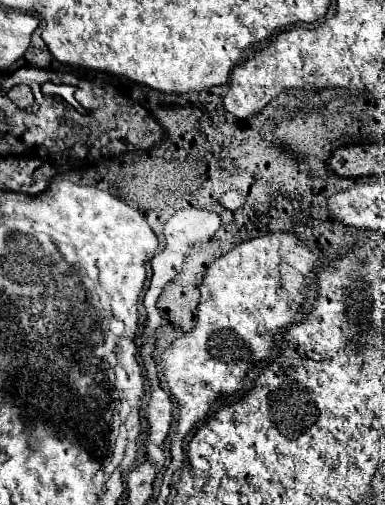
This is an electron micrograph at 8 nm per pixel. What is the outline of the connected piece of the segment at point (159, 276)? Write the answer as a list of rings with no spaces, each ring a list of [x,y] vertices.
[[[196,207],[180,209],[180,211],[176,211],[176,213],[168,219],[168,223],[166,223],[166,227],[164,227],[166,247],[164,247],[162,253],[154,255],[152,261],[150,261],[154,275],[152,275],[150,287],[148,287],[146,295],[144,295],[144,307],[146,307],[146,313],[148,313],[148,323],[146,323],[146,327],[162,327],[162,319],[164,319],[164,317],[162,317],[162,309],[158,307],[158,297],[162,295],[162,289],[166,287],[166,283],[170,283],[170,281],[178,275],[178,271],[180,271],[180,267],[182,267],[184,257],[188,255],[188,251],[190,251],[194,245],[208,241],[208,239],[218,231],[218,227],[220,227],[220,215],[210,213],[210,211],[202,211],[202,209],[196,209]]]

